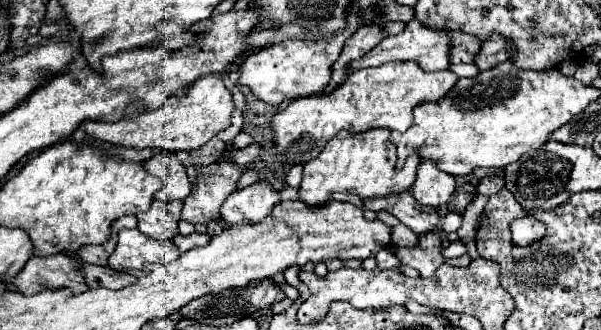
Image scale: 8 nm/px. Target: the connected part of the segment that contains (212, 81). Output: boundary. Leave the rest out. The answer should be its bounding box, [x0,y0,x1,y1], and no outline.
[82,77,236,151]

